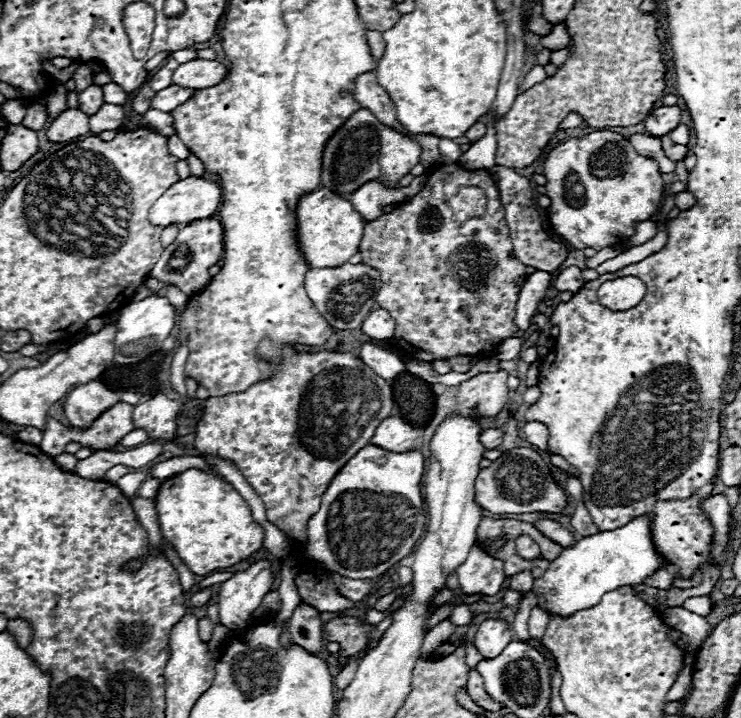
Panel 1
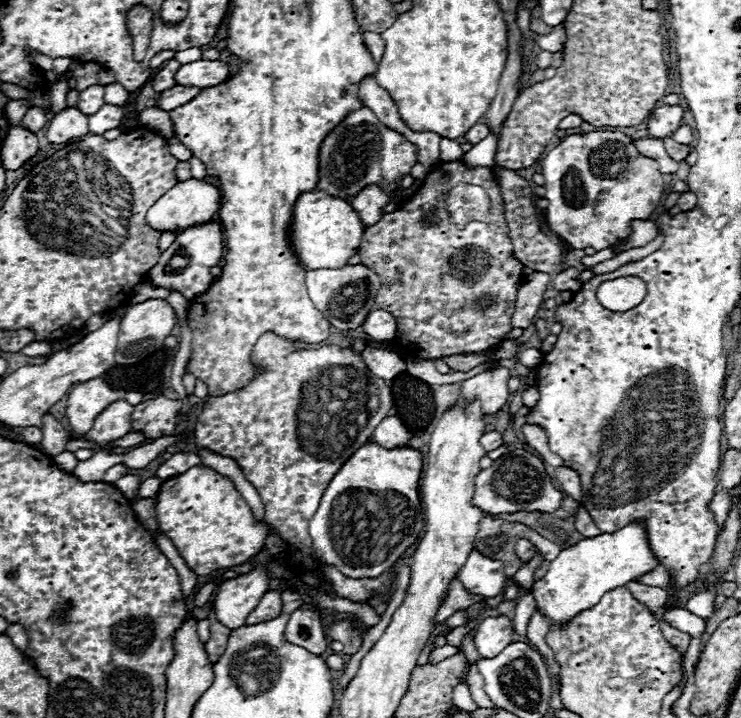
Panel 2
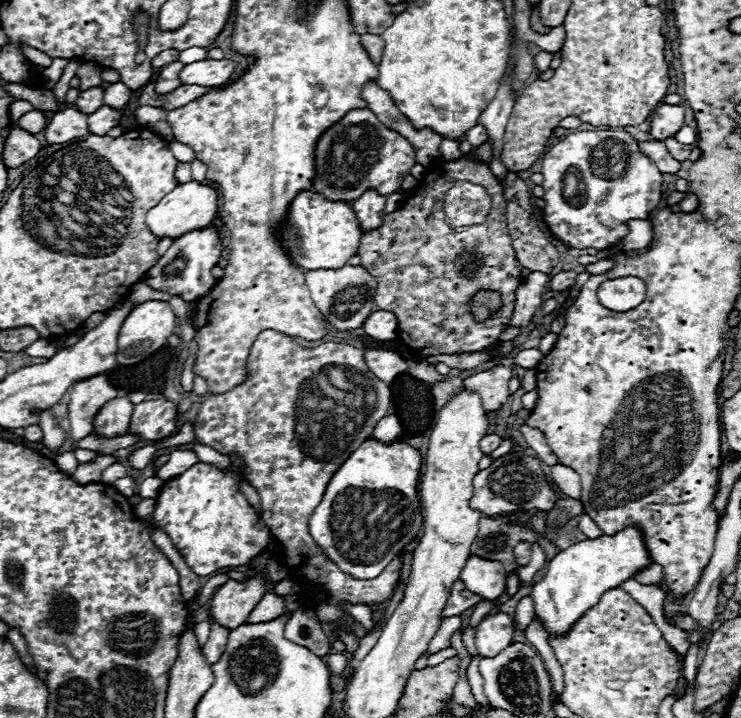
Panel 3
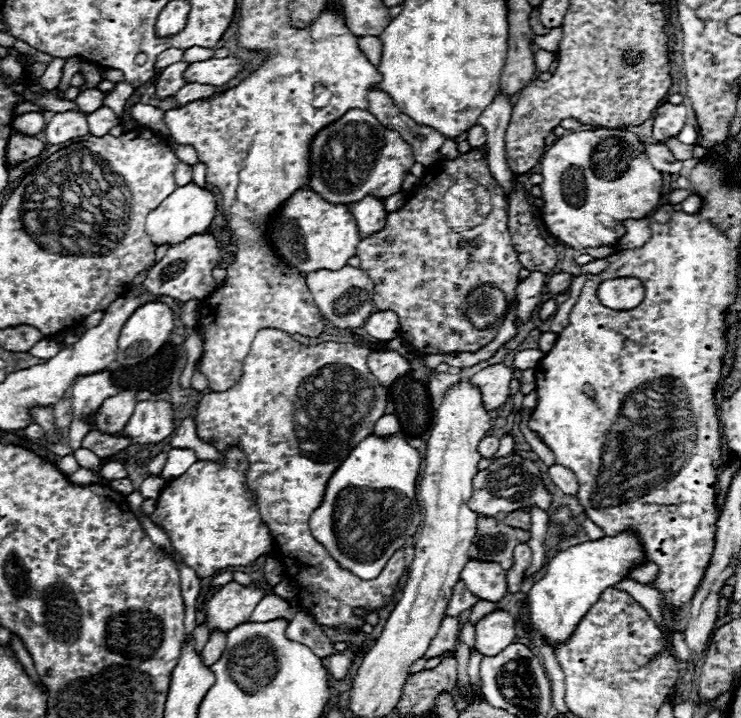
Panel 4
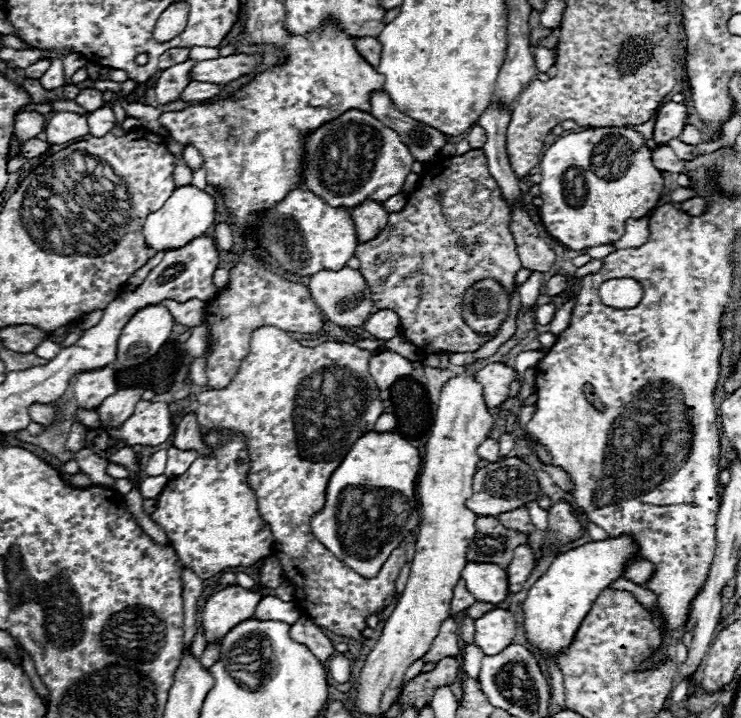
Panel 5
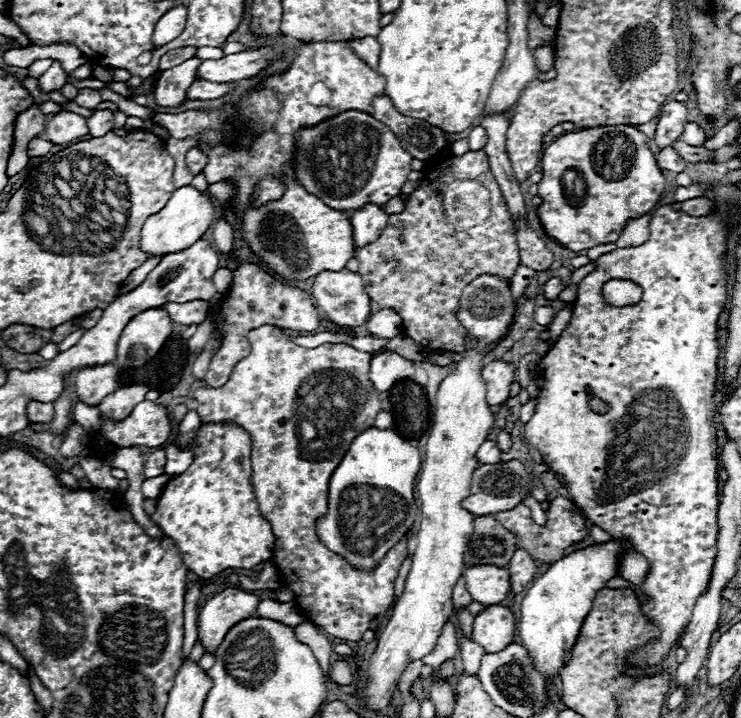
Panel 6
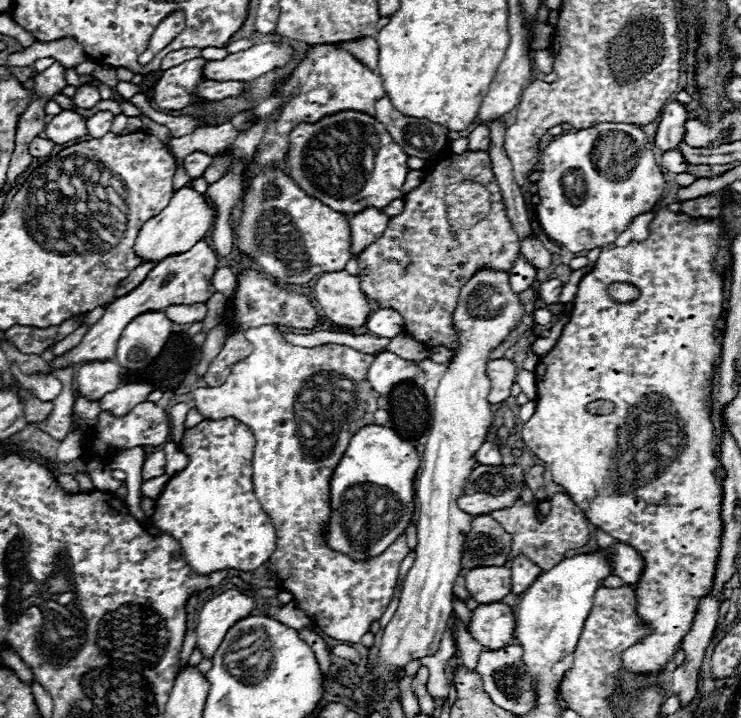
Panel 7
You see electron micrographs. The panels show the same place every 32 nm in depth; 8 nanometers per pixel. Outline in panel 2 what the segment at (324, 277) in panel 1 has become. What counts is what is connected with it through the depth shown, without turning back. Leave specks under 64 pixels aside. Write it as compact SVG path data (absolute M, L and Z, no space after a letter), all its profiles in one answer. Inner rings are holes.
M342 266L342 268L320 268L306 272L306 288L314 306L324 314L324 318L338 330L354 330L364 324L364 316L372 312L376 292L380 288L380 278L366 266Z

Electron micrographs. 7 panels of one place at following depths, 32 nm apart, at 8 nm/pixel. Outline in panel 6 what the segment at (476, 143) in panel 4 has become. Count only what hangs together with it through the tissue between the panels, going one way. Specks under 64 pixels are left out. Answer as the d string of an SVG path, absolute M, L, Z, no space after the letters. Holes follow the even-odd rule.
M482 126L472 128L472 132L470 132L470 136L468 136L468 142L470 142L470 150L482 150L482 148L486 146L486 142L488 142L486 130L484 130Z

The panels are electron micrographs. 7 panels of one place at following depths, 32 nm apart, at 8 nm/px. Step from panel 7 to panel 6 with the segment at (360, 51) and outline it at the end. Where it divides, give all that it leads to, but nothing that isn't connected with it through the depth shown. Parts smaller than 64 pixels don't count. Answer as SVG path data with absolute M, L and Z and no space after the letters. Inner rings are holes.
M366 36L366 38L356 38L350 42L350 48L356 52L360 60L364 60L370 68L378 66L378 56L380 56L380 44L376 38Z

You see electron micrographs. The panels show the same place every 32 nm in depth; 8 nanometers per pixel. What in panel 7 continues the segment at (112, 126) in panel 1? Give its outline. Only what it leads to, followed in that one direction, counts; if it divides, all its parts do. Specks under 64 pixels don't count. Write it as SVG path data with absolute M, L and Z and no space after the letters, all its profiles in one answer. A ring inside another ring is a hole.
M96 112L94 116L86 118L86 128L88 128L88 136L90 138L102 138L104 134L110 132L114 116L110 112Z

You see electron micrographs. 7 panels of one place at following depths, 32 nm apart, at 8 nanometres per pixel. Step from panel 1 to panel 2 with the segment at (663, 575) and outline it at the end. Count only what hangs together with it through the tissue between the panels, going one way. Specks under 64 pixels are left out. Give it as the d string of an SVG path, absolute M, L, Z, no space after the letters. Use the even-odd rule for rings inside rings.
M656 566L652 572L646 572L644 576L640 576L640 584L646 586L658 586L658 588L666 588L668 586L668 572L664 566Z

